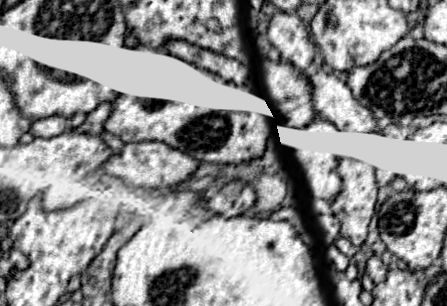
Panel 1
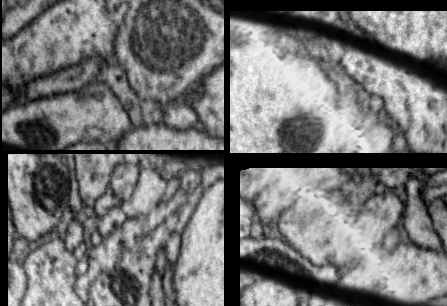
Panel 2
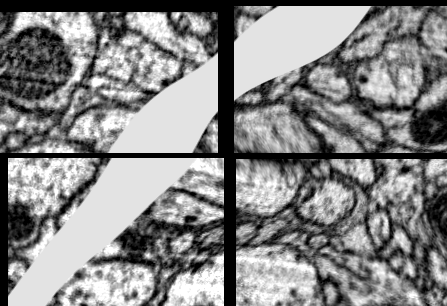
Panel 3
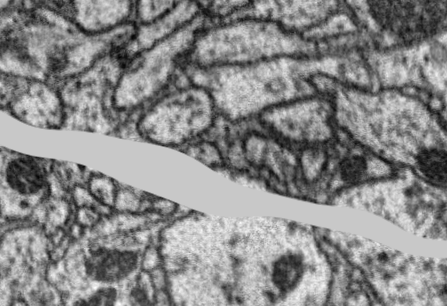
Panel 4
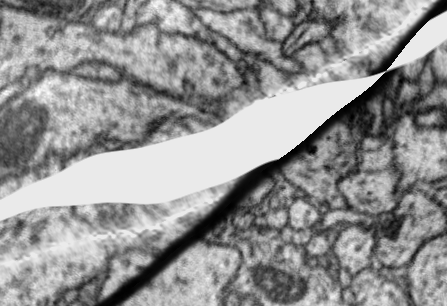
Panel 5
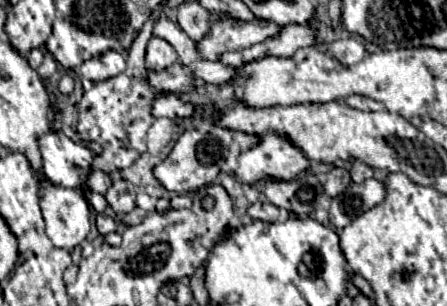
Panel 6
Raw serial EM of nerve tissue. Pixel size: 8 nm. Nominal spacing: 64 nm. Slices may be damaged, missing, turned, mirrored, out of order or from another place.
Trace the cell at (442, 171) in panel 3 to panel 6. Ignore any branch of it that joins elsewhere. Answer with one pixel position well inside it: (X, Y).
(66, 164)

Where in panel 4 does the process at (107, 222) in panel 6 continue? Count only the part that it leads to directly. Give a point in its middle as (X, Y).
(87, 217)

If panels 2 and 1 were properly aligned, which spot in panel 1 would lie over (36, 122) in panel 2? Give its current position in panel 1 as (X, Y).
(210, 119)

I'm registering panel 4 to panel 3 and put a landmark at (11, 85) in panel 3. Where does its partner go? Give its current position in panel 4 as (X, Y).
(427, 22)

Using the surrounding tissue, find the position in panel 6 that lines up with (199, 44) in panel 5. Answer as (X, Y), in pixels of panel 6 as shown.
(256, 60)

